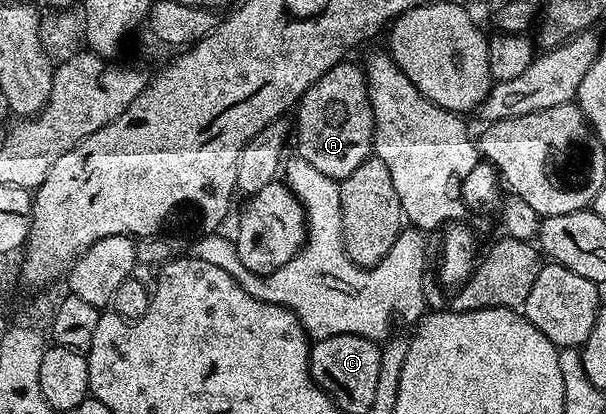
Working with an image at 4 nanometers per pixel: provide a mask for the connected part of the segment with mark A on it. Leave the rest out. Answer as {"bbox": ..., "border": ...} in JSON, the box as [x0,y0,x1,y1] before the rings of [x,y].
{"bbox":[296,59,374,182],"border":[[[350,59],[339,61],[332,71],[324,71],[316,83],[303,95],[296,106],[297,156],[302,157],[320,175],[328,175],[333,181],[341,182],[360,163],[372,155],[374,147],[374,112],[366,86],[366,71],[361,64],[353,65]]]}

